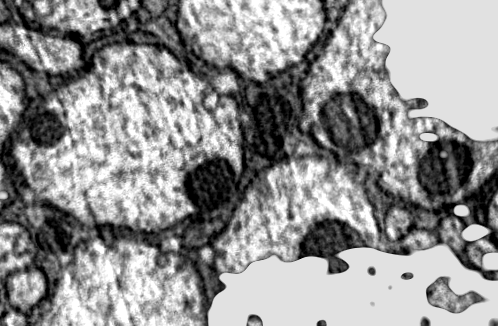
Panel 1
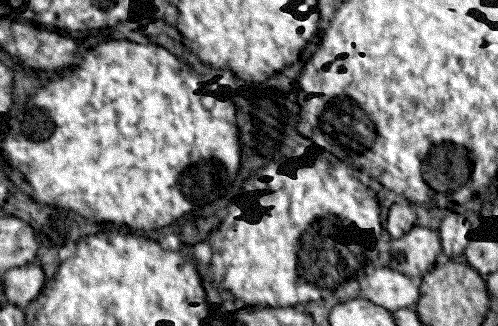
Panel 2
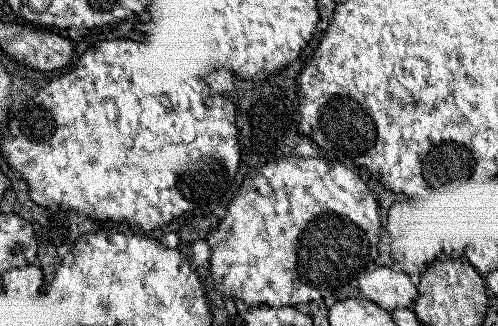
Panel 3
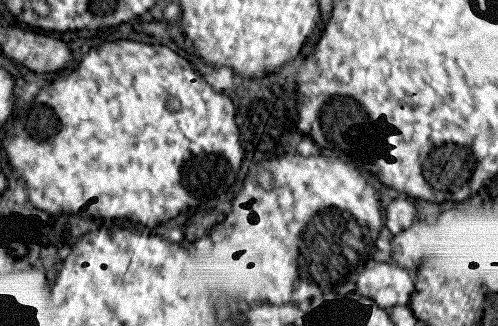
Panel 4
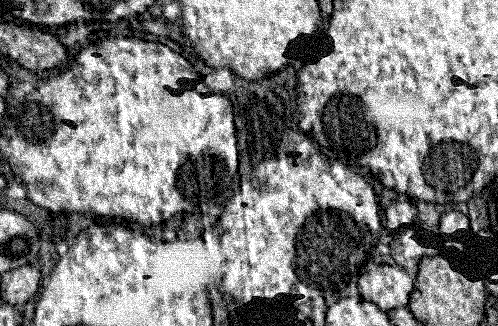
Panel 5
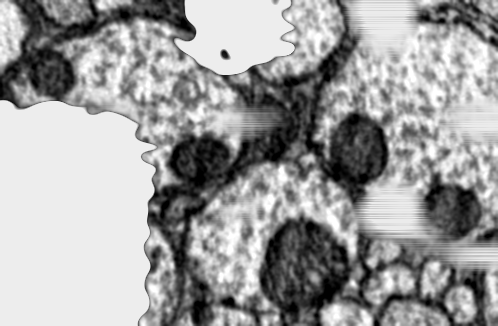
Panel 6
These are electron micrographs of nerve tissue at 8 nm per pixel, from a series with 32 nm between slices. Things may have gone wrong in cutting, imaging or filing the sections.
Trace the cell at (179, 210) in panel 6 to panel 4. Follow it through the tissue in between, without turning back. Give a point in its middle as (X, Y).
(201, 223)

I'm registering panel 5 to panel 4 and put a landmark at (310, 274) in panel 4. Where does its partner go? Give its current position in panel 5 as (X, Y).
(310, 277)

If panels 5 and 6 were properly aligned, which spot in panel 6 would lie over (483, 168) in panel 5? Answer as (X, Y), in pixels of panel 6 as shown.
(481, 223)

